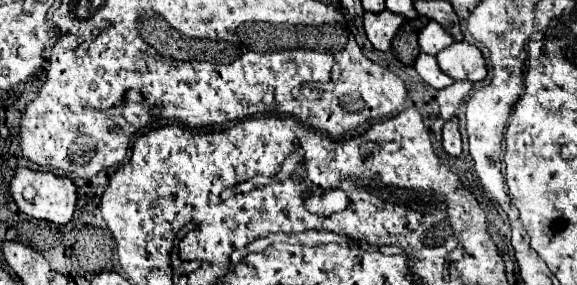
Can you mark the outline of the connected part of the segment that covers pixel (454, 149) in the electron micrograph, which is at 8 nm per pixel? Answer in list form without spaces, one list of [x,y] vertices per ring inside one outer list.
[[[456,116],[444,124],[444,130],[442,130],[442,146],[444,146],[444,150],[450,156],[460,156],[462,154],[462,140],[460,140],[458,118]]]

